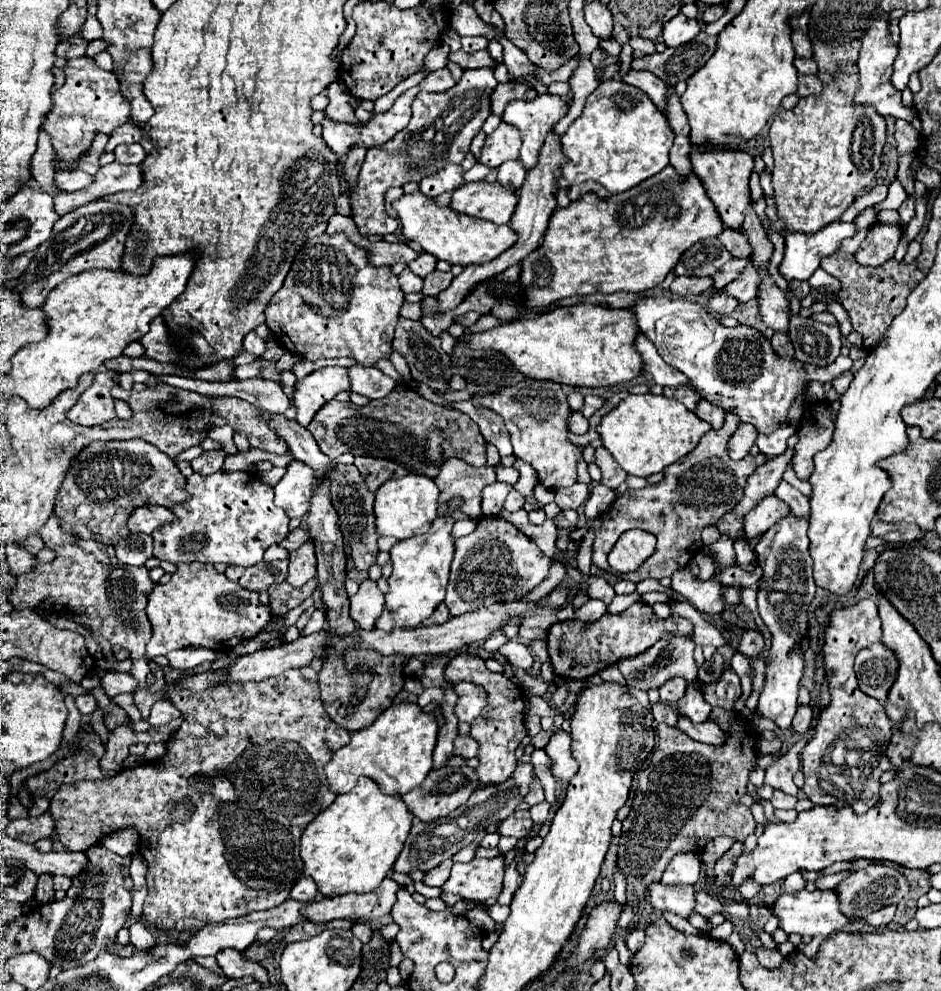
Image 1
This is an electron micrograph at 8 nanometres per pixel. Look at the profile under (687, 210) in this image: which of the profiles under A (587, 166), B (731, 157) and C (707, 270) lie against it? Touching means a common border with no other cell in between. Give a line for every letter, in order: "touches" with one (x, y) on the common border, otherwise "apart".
A: touches (639, 183)
B: touches (709, 197)
C: touches (691, 246)

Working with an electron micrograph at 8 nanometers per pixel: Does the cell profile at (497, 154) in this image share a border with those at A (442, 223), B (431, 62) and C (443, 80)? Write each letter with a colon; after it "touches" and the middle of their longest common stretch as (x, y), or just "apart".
A: apart
B: apart
C: apart

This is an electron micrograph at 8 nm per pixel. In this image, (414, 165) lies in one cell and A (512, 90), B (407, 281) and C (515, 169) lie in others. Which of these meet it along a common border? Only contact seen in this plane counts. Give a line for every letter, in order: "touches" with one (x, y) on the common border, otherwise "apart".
A: touches (490, 96)
B: apart
C: apart

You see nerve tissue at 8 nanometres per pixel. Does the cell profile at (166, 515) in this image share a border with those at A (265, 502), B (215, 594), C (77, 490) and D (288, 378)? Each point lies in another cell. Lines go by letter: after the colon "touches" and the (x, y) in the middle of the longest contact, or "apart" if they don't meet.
A: touches (166, 522)
B: apart
C: touches (140, 506)
D: apart

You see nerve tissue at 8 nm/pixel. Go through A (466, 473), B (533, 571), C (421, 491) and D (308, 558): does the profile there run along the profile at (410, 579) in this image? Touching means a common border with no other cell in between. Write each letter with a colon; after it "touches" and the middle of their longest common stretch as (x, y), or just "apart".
A: touches (456, 498)
B: touches (450, 570)
C: touches (419, 534)
D: apart

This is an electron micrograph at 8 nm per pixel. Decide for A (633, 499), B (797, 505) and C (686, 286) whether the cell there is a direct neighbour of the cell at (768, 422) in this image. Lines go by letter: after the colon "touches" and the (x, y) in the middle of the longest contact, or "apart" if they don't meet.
A: touches (736, 414)
B: apart
C: touches (677, 296)

